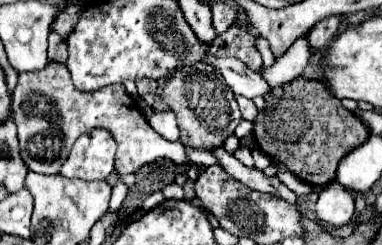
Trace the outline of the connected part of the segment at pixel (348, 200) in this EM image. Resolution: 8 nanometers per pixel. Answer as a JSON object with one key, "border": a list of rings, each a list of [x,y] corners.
{"border":[[[330,183],[322,189],[316,201],[318,221],[326,227],[342,227],[354,215],[354,197],[340,187],[340,183]]]}

